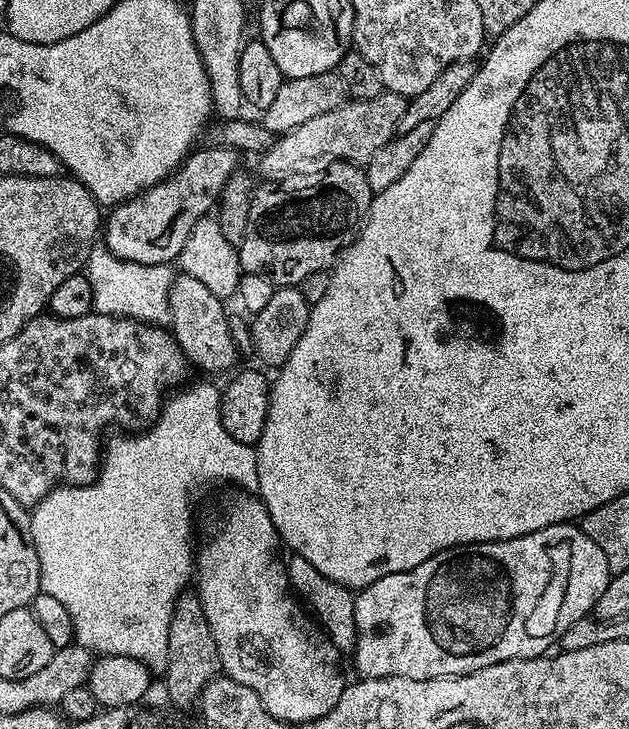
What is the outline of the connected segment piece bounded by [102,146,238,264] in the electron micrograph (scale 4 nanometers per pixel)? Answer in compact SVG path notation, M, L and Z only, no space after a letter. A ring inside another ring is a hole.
M203 147L189 152L168 179L115 205L102 224L103 247L126 262L172 264L179 257L182 246L186 246L194 222L217 207L226 182L238 170L238 153L234 149Z

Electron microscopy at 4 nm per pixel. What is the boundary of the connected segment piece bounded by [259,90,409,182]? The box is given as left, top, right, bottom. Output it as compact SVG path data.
M384 91L378 98L349 99L342 106L302 122L294 130L277 135L273 144L259 157L260 172L268 182L284 182L287 176L304 176L307 172L319 173L329 164L351 162L361 166L386 146L397 135L397 128L406 113L409 97Z

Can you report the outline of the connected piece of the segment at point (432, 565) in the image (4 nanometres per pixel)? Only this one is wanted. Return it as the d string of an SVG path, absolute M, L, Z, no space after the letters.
M575 523L546 526L534 534L526 534L509 540L499 540L489 544L463 544L457 548L447 548L422 562L422 566L414 566L414 570L406 570L398 574L386 574L386 578L378 578L370 586L359 589L355 593L354 622L356 623L356 668L364 678L414 678L415 680L433 680L443 676L468 676L474 670L482 670L486 666L494 666L511 660L529 660L535 656L543 656L549 651L551 644L559 641L560 635L574 622L589 615L595 609L598 598L602 598L602 590L606 590L610 579L608 559L598 546L598 542L590 539Z

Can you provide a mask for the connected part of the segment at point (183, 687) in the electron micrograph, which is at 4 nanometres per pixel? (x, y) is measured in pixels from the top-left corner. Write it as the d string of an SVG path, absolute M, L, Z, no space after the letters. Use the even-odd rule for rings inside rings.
M181 594L176 600L174 614L170 618L170 646L168 661L162 673L168 696L180 708L188 708L199 701L204 687L221 675L218 646L214 634L210 634L210 622L206 622L206 610L202 610L199 595Z

